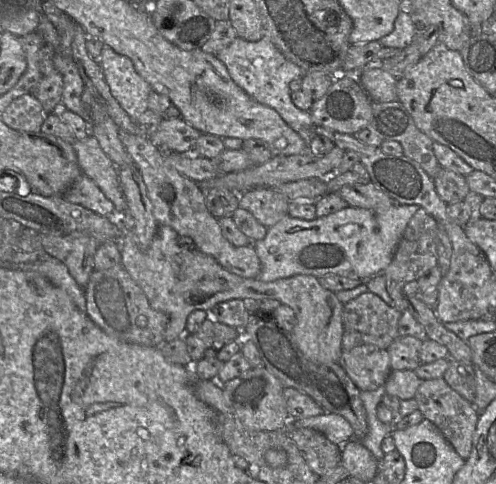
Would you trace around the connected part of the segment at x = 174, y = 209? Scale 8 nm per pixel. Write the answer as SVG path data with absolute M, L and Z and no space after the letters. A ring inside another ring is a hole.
M120 129L119 136L132 159L132 165L140 172L146 184L157 222L171 227L180 236L190 237L197 250L212 256L227 271L244 278L256 278L261 264L255 248L252 244L235 246L228 241L218 219L206 206L204 189L166 163L162 149L155 146L149 138Z

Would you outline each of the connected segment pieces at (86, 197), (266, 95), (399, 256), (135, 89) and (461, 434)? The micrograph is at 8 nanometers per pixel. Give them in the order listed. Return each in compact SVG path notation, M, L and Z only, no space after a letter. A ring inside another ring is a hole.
M82 174L62 194L63 198L71 203L93 211L100 216L108 216L115 211L115 206L98 185L89 177Z
M268 36L257 42L250 42L235 38L226 48L218 52L216 58L227 68L232 80L249 96L261 104L275 109L284 121L306 141L314 135L316 126L309 111L299 109L291 99L289 84L291 81L301 79L302 69L287 60L275 47Z
M419 208L407 224L391 263L382 273L385 278L387 292L395 303L394 308L400 312L407 311L407 298L403 291L404 286L409 282L417 281L438 264L438 227L436 220L424 209Z
M104 45L98 58L98 63L102 69L104 79L109 86L111 95L119 103L128 116L136 120L147 109L147 99L151 93L149 84L136 72L132 61L121 54L116 53L109 46Z
M443 377L422 381L414 399L424 419L429 420L439 429L461 458L468 459L471 454L473 436L480 414L474 404L455 392Z

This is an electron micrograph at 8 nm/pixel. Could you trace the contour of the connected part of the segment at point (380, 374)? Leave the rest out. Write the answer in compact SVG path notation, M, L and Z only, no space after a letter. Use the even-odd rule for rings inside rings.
M366 344L343 351L338 364L360 391L383 386L392 371L388 352Z

